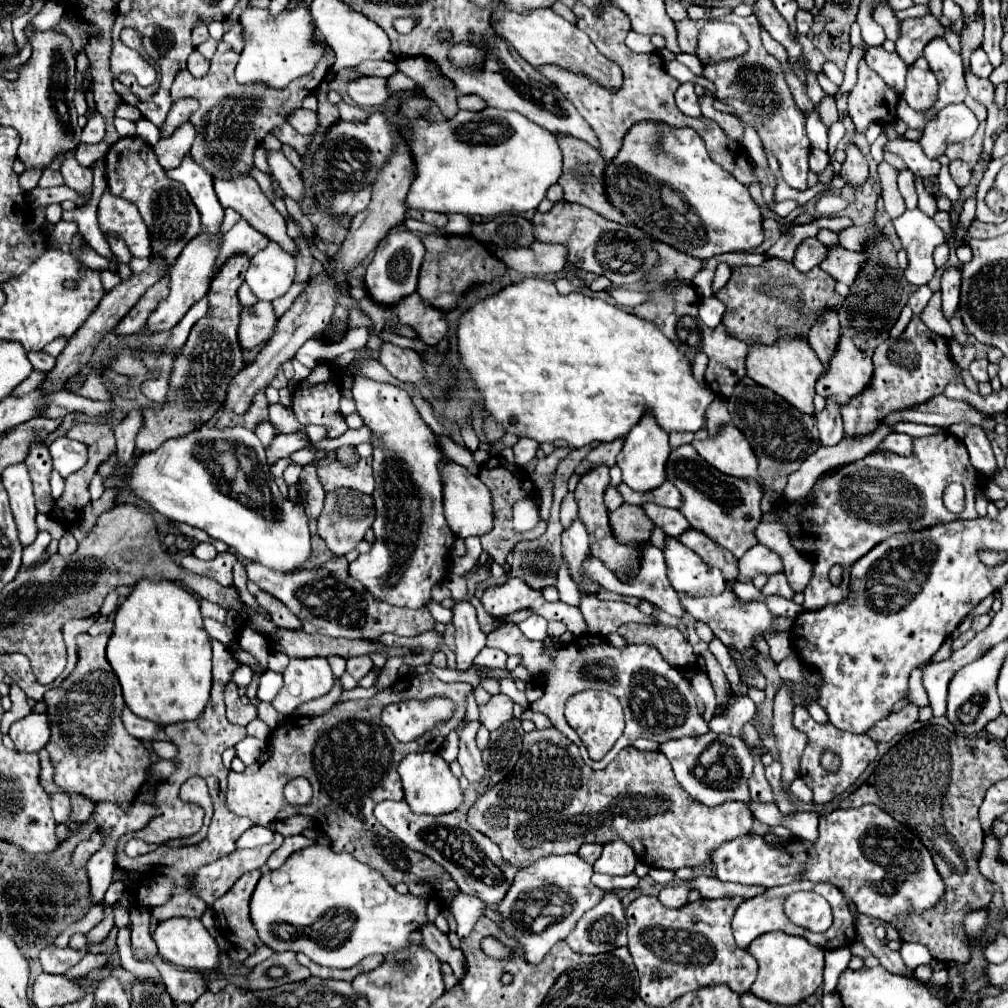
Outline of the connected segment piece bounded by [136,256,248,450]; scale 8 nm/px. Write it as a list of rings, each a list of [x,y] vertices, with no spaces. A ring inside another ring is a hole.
[[[232,256],[216,274],[216,278],[212,278],[208,290],[208,314],[192,326],[188,342],[174,362],[174,370],[168,380],[168,400],[144,410],[144,428],[136,438],[138,450],[154,450],[168,438],[190,434],[198,424],[212,420],[224,406],[228,384],[232,376],[236,376],[236,372],[240,372],[244,366],[242,346],[236,336],[242,310],[236,292],[244,282],[246,270],[248,260],[244,256]]]

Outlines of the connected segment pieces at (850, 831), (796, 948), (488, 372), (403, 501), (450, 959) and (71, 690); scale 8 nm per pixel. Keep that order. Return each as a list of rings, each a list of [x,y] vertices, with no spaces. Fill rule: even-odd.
[[[866,804],[860,808],[836,808],[834,812],[822,814],[818,826],[818,840],[814,842],[792,838],[788,844],[770,846],[764,840],[764,836],[746,834],[726,844],[720,844],[720,848],[710,852],[710,860],[716,866],[718,880],[722,882],[764,886],[766,890],[794,880],[834,884],[844,894],[846,900],[854,902],[860,914],[866,914],[870,918],[880,918],[886,922],[890,922],[898,912],[908,912],[908,910],[924,912],[936,906],[944,894],[944,882],[940,880],[926,846],[904,824],[898,824],[890,814],[876,808],[874,804]]]
[[[768,932],[756,938],[748,946],[748,952],[758,960],[758,978],[752,984],[750,992],[764,1002],[796,1006],[808,996],[812,996],[816,988],[822,984],[824,950],[814,948],[812,944],[808,944],[808,940],[800,936],[788,936],[784,932]]]
[[[524,278],[518,284],[510,284],[502,292],[490,296],[488,300],[478,302],[472,310],[468,310],[462,316],[460,326],[458,326],[458,350],[460,350],[462,362],[466,364],[468,372],[472,374],[472,378],[478,386],[478,390],[484,394],[486,410],[496,418],[496,422],[502,424],[506,428],[506,432],[516,434],[520,438],[524,438],[524,436],[532,438],[538,444],[566,440],[570,448],[582,448],[592,442],[614,442],[618,438],[626,438],[630,428],[636,422],[640,422],[640,418],[644,414],[652,414],[656,418],[658,426],[668,434],[670,432],[698,432],[700,428],[704,428],[706,408],[716,398],[716,394],[706,384],[694,380],[690,360],[652,322],[640,320],[638,316],[632,316],[600,298],[590,298],[584,294],[562,296],[562,294],[558,294],[554,282],[542,280],[542,278]]]
[[[354,376],[352,396],[356,402],[356,414],[360,414],[366,428],[372,432],[372,468],[374,468],[374,508],[376,520],[372,524],[374,544],[368,554],[360,554],[354,562],[350,562],[350,574],[360,580],[372,596],[392,606],[404,608],[422,608],[430,598],[432,586],[446,580],[450,574],[450,550],[456,536],[450,532],[444,520],[442,510],[442,476],[438,464],[446,460],[444,452],[438,446],[436,434],[428,428],[428,424],[420,418],[416,406],[408,398],[408,394],[392,384],[382,384],[364,376]]]
[[[314,844],[302,850],[296,850],[284,866],[272,872],[264,872],[262,878],[256,884],[256,890],[250,900],[250,918],[252,924],[264,942],[264,946],[272,948],[274,952],[302,952],[310,960],[314,960],[320,966],[332,966],[332,968],[352,968],[362,958],[370,954],[392,954],[408,944],[410,932],[420,930],[422,932],[422,946],[426,946],[430,952],[434,952],[440,962],[450,964],[456,978],[460,980],[466,972],[466,960],[464,954],[448,942],[448,936],[444,936],[434,924],[428,922],[426,916],[428,898],[426,896],[412,896],[412,894],[398,894],[386,880],[376,872],[374,868],[368,868],[366,864],[360,864],[354,856],[348,854],[336,854],[332,848]]]
[[[80,634],[80,638],[76,638],[80,660],[74,672],[44,696],[52,730],[46,750],[54,764],[54,782],[60,788],[88,796],[94,802],[110,800],[128,808],[144,784],[152,762],[144,744],[130,736],[122,724],[124,700],[118,678],[106,658],[108,638],[110,634],[100,634],[96,638]]]

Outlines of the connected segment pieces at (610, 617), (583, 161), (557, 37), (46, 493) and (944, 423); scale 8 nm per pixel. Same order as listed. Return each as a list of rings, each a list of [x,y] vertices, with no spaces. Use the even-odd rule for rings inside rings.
[[[582,596],[580,610],[588,624],[588,632],[602,638],[616,632],[622,624],[628,624],[628,622],[660,624],[656,614],[646,616],[638,608],[630,606],[628,602],[602,602],[594,596]]]
[[[558,136],[558,144],[562,148],[564,154],[564,170],[560,176],[560,186],[564,188],[564,200],[572,202],[572,204],[582,204],[594,212],[598,212],[600,216],[618,222],[618,224],[628,224],[628,226],[636,226],[630,220],[624,220],[624,214],[618,208],[612,208],[612,204],[608,204],[608,196],[604,196],[604,168],[606,162],[600,156],[598,150],[594,150],[592,146],[588,146],[582,140],[576,140],[572,136]]]
[[[498,2],[492,8],[492,16],[494,14],[500,16],[498,26],[496,26],[498,34],[506,42],[510,42],[518,50],[518,54],[528,64],[532,64],[534,68],[544,66],[544,64],[556,64],[556,66],[560,66],[564,70],[570,70],[570,72],[592,78],[592,82],[596,82],[602,88],[618,90],[622,86],[622,70],[620,70],[620,66],[614,64],[612,60],[608,60],[606,56],[602,56],[596,50],[596,46],[592,44],[592,40],[578,26],[572,26],[568,20],[558,16],[554,10],[546,8],[546,10],[536,10],[536,12],[530,12],[528,16],[522,16],[522,14],[508,12],[504,8],[504,4]]]
[[[34,442],[24,464],[28,466],[28,474],[30,474],[30,480],[32,480],[32,486],[34,486],[34,498],[36,498],[38,512],[50,514],[52,504],[54,504],[54,498],[50,496],[52,460],[50,460],[46,444]]]
[[[936,396],[930,402],[910,408],[910,410],[892,412],[886,418],[886,424],[896,424],[896,422],[916,422],[916,424],[930,424],[930,426],[942,426],[942,428],[950,428],[952,424],[968,422],[968,424],[980,426],[984,430],[994,430],[994,426],[996,426],[996,422],[992,420],[990,414],[976,410],[970,404],[950,400],[946,396]]]

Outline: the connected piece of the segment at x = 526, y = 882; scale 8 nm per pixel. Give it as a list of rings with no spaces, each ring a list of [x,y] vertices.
[[[578,854],[564,856],[544,856],[532,866],[518,870],[512,888],[506,892],[504,900],[494,906],[502,916],[498,924],[502,932],[522,946],[522,956],[530,964],[538,964],[548,950],[568,936],[578,918],[596,906],[604,892],[590,882],[592,864],[580,860]]]

